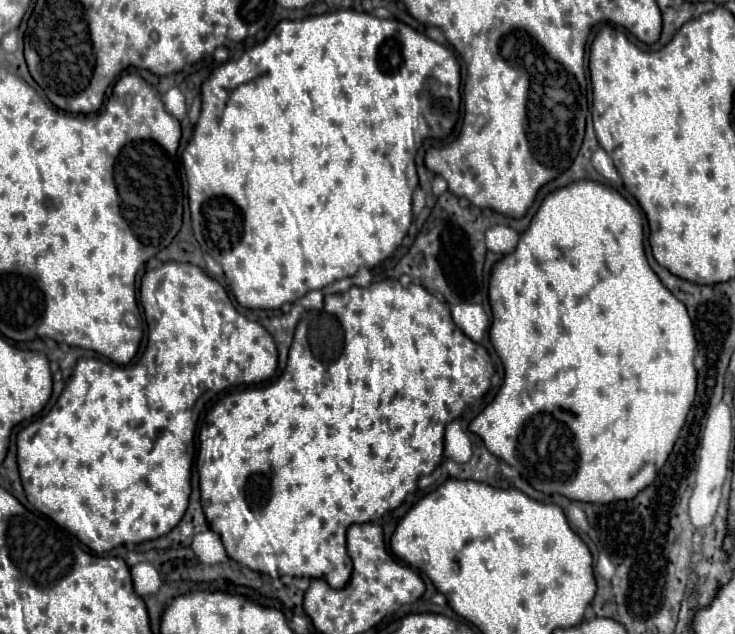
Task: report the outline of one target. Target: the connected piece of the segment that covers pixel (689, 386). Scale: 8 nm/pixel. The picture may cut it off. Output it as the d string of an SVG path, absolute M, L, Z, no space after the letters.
M577 180L563 188L553 190L545 196L539 210L531 218L529 228L519 236L517 248L495 262L489 280L489 302L493 310L493 322L489 330L489 338L493 348L497 350L503 368L505 380L499 388L493 402L469 424L469 430L479 434L487 446L487 450L499 458L503 458L509 466L517 468L523 478L545 494L561 494L571 500L607 504L615 500L629 500L643 490L643 486L651 484L665 464L673 444L685 424L687 412L695 398L697 388L697 372L693 366L695 358L695 336L693 323L683 302L679 302L659 280L659 276L651 270L645 250L643 250L643 220L641 214L611 186L593 180Z

